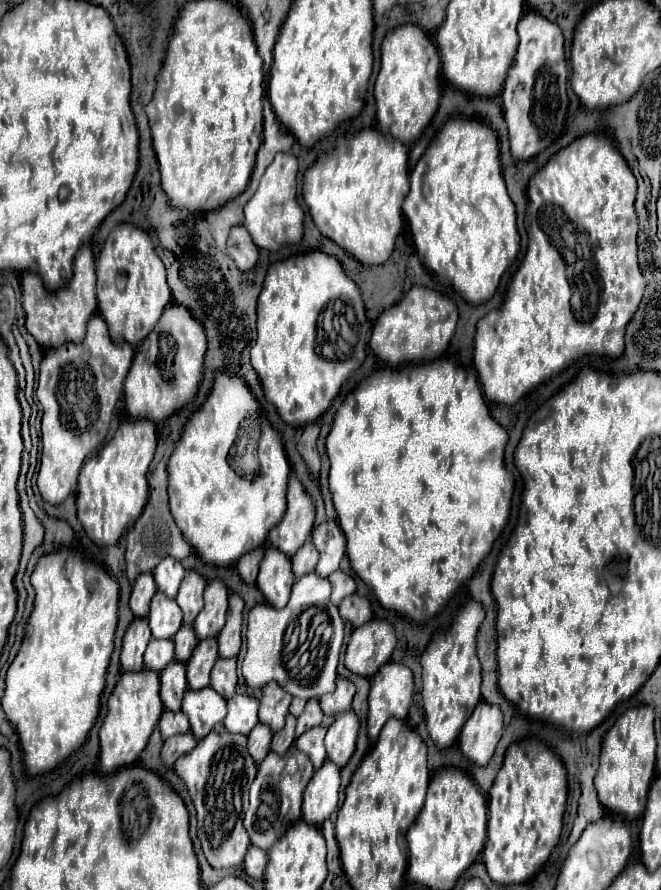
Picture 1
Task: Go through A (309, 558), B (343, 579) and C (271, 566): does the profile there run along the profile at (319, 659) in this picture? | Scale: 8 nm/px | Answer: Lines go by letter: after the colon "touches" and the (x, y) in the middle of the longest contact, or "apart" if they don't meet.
A: touches (305, 574)
B: touches (330, 593)
C: touches (288, 599)

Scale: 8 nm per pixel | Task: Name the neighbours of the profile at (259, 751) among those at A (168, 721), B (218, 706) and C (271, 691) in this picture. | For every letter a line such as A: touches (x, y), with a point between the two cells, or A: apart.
A: apart
B: apart
C: touches (268, 726)

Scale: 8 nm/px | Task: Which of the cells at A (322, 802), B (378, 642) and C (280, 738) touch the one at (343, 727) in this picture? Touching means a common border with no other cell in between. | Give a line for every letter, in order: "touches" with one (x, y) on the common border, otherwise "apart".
A: touches (333, 762)
B: apart
C: apart

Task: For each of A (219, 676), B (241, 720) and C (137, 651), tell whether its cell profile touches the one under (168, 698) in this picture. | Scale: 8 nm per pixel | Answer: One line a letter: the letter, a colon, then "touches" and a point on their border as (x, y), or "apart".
A: apart
B: apart
C: apart

